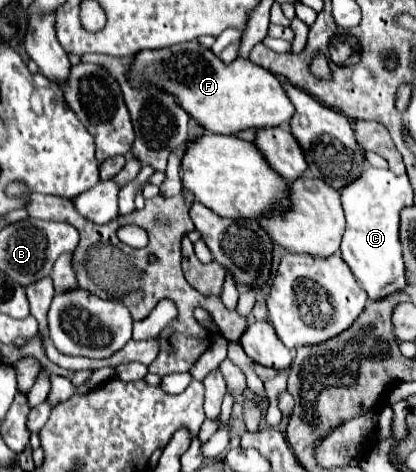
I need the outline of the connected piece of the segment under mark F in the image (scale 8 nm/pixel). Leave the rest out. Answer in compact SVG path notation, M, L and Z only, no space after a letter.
M197 39L135 53L127 79L135 89L155 87L173 95L175 103L187 111L199 127L221 135L235 135L251 127L277 127L287 123L295 111L289 97L283 93L279 79L271 71L243 57L237 57L233 63L223 63Z

